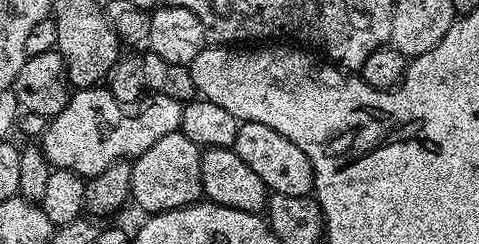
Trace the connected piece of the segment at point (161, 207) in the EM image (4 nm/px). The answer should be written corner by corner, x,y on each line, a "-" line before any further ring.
177,130
154,142
131,163
131,199
148,216
187,207
204,198
201,185
201,149

